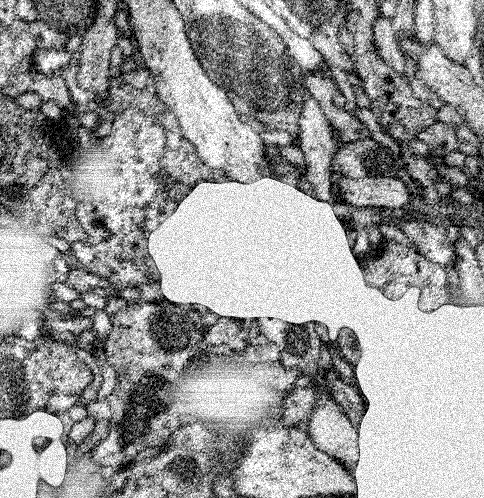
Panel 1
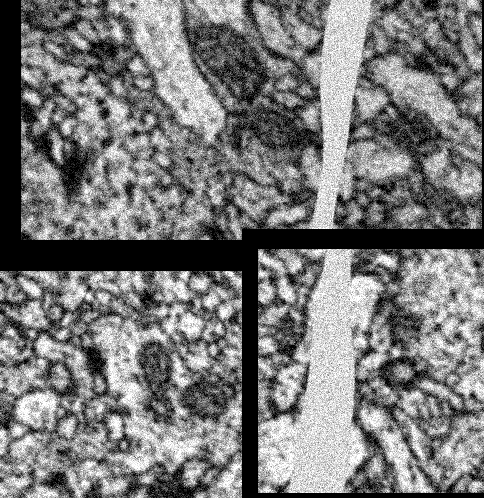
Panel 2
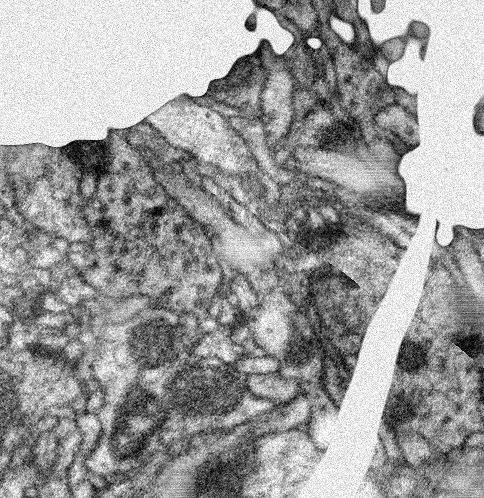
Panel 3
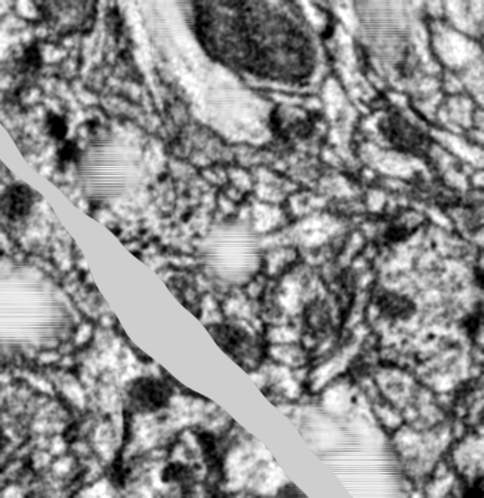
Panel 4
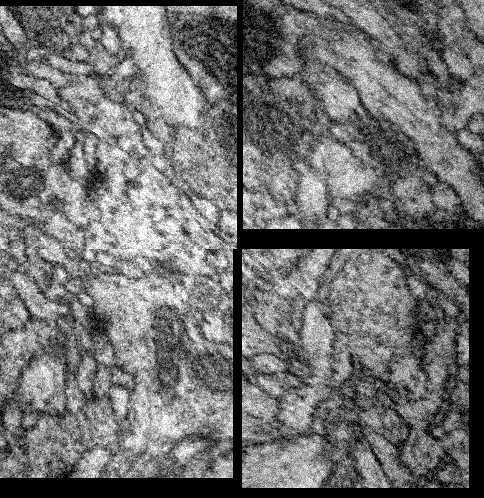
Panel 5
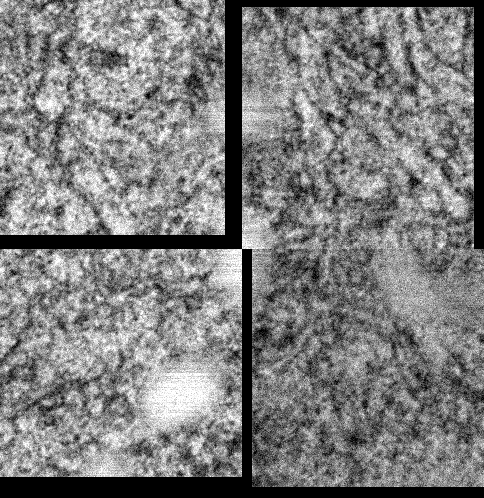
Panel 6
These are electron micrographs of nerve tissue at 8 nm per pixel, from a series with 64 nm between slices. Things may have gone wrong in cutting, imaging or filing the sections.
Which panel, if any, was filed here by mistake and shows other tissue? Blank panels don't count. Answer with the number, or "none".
none

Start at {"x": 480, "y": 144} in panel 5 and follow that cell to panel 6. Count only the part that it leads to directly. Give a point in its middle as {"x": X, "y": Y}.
{"x": 442, "y": 154}

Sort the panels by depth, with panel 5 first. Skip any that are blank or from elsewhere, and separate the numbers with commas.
5, 2, 6, 4, 1, 3

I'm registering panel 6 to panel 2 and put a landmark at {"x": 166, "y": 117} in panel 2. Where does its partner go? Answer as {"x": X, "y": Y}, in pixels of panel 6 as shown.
{"x": 408, "y": 343}

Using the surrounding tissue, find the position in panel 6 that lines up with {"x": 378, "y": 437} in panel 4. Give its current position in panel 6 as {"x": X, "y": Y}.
{"x": 129, "y": 225}

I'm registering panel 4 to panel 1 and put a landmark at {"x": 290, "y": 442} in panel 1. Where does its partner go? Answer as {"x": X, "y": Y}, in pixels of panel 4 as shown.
{"x": 301, "y": 415}

